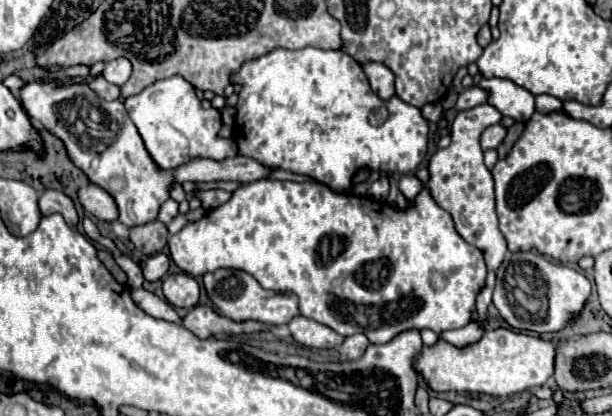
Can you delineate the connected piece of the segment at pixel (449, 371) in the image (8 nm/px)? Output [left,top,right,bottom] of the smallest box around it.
[414,328,556,396]

